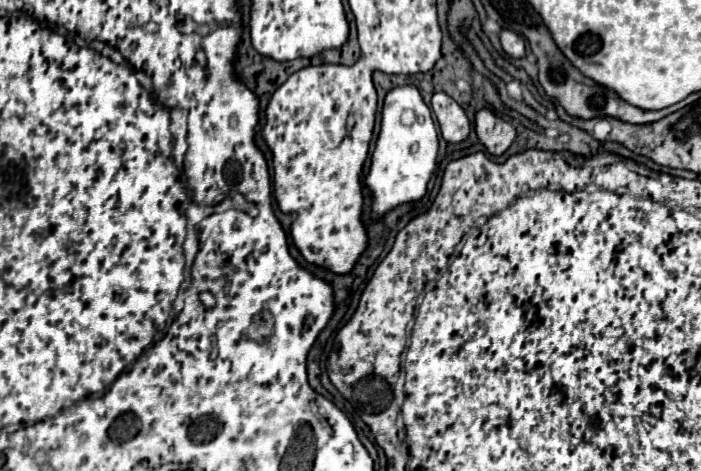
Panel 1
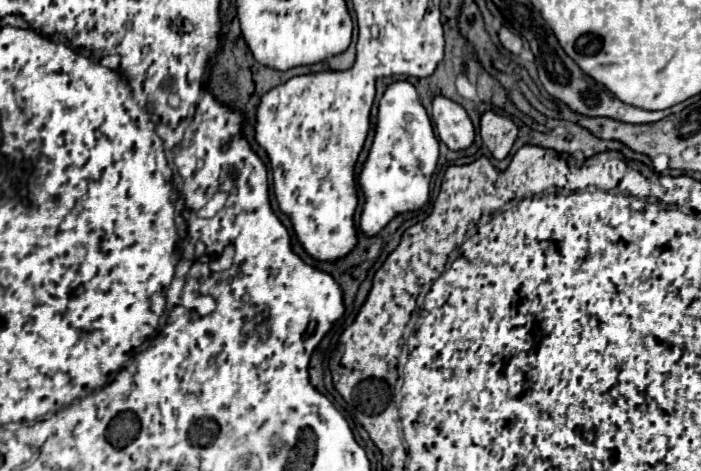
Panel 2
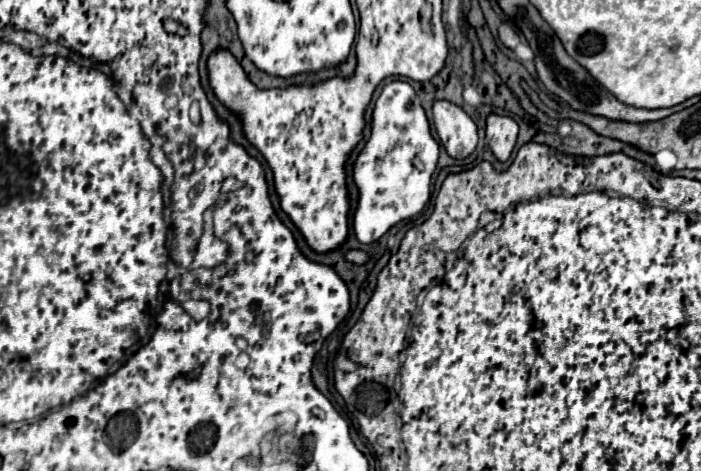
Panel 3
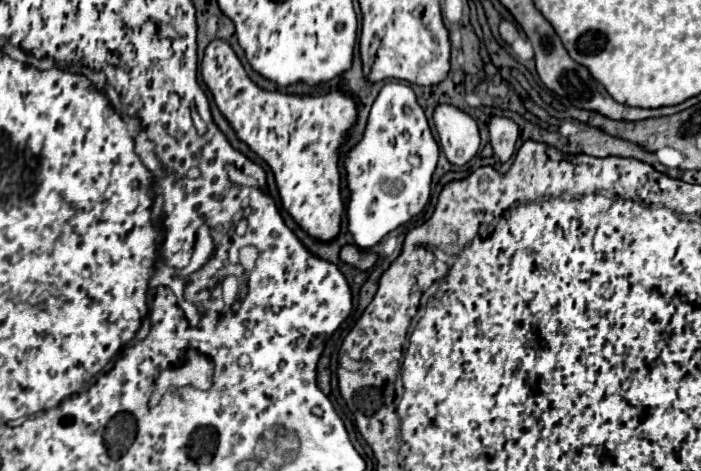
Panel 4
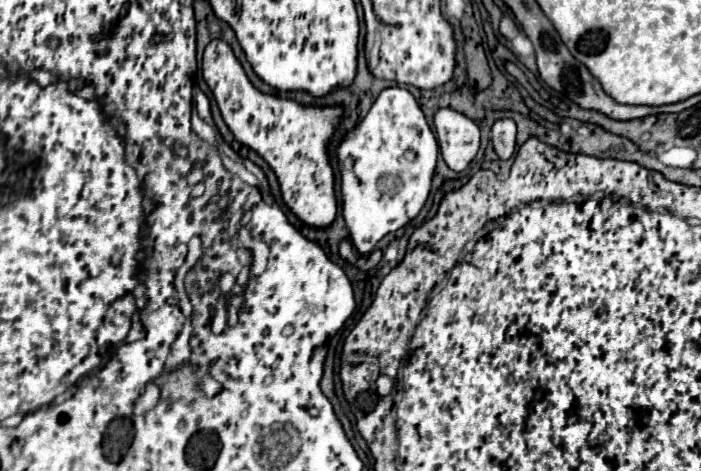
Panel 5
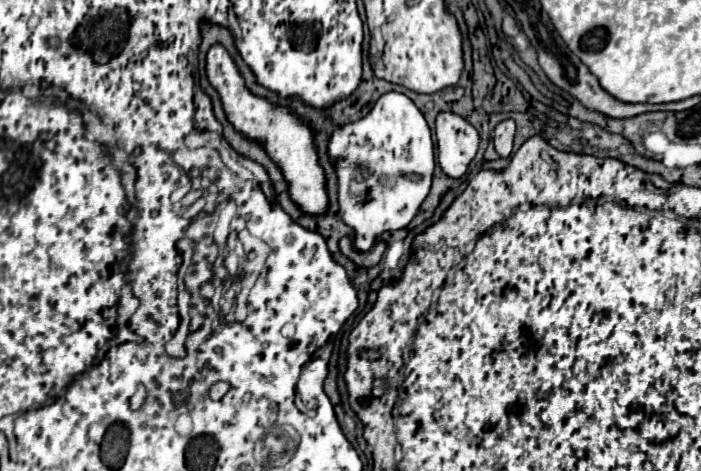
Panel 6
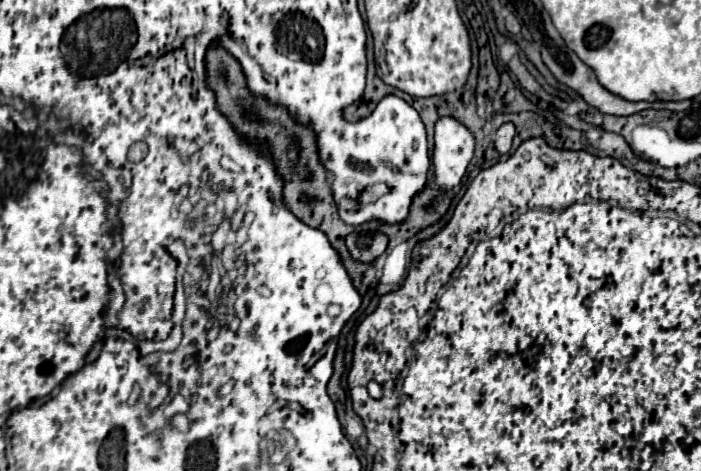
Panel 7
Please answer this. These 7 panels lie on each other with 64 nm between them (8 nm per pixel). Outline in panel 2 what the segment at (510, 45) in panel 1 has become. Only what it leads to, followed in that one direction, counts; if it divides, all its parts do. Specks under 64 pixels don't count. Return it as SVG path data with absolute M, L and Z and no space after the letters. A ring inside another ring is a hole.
M502 26L498 34L500 34L500 44L502 44L508 52L518 54L518 52L522 50L522 40L520 40L520 36L518 36L518 34L510 32L506 26Z

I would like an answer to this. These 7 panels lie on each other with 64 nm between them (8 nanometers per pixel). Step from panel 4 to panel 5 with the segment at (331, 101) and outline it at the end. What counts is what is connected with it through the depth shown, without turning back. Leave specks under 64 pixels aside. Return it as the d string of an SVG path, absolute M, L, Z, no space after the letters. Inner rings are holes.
M212 40L206 46L202 74L236 140L254 148L276 172L286 206L308 226L330 226L336 218L336 196L326 146L338 128L342 108L300 106L294 100L258 92L224 40Z

